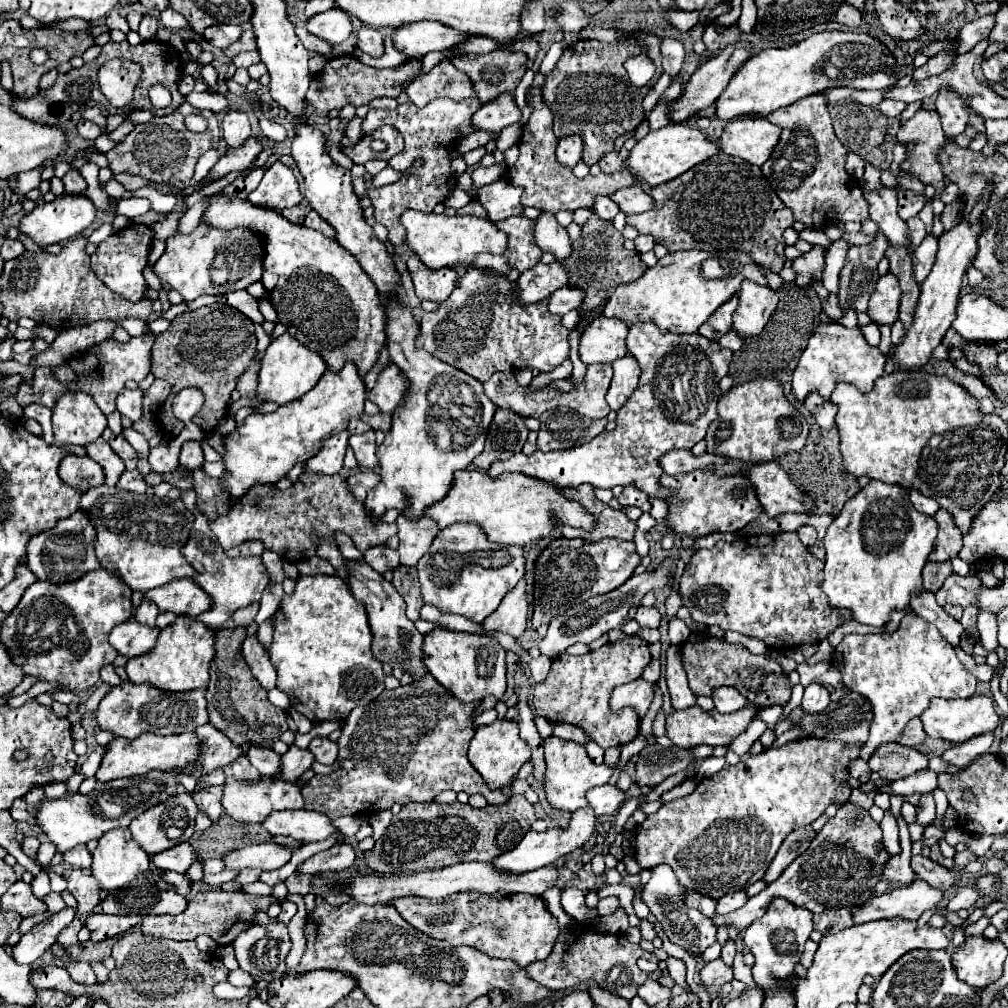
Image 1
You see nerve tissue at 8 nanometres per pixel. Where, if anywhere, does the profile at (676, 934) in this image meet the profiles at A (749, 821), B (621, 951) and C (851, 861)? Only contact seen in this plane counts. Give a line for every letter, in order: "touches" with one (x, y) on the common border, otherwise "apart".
A: touches (672, 871)
B: apart
C: touches (712, 922)

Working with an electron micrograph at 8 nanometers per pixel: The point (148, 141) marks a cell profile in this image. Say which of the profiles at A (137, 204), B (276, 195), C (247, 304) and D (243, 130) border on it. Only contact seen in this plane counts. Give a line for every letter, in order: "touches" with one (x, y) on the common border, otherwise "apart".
A: apart
B: apart
C: apart
D: touches (219, 125)

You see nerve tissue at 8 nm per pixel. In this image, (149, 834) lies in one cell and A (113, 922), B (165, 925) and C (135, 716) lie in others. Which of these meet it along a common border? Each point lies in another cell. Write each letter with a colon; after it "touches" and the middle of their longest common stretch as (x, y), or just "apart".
A: apart
B: apart
C: apart

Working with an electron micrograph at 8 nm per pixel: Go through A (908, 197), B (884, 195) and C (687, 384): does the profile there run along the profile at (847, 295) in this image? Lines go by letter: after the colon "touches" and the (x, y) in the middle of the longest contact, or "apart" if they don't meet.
A: apart
B: touches (885, 236)
C: apart

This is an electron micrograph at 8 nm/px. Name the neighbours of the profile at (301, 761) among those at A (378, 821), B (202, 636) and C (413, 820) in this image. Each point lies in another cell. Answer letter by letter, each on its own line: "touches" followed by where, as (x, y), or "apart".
A: apart
B: apart
C: apart

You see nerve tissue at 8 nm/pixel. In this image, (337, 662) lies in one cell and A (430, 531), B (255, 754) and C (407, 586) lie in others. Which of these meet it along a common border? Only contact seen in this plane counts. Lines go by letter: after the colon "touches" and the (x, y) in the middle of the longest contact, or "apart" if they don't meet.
A: apart
B: apart
C: apart

